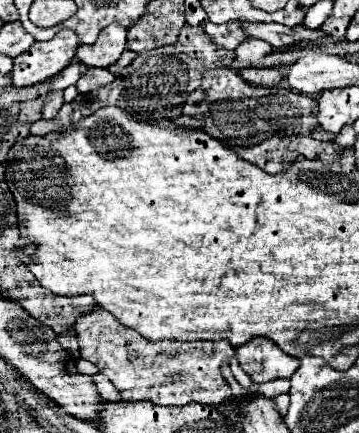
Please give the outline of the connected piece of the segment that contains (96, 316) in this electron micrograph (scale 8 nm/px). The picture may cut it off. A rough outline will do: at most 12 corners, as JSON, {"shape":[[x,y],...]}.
{"shape":[[77,318],[81,358],[125,400],[161,406],[233,398],[229,342],[149,342]]}

